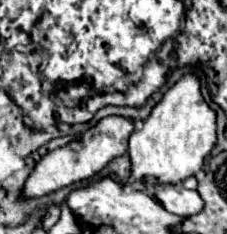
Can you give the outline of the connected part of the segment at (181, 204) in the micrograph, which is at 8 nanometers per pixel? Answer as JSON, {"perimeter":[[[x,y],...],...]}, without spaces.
{"perimeter":[[[144,178],[144,184],[154,188],[154,198],[176,216],[192,216],[202,210],[202,198],[196,190],[186,190],[182,184],[162,184],[156,178]]]}

